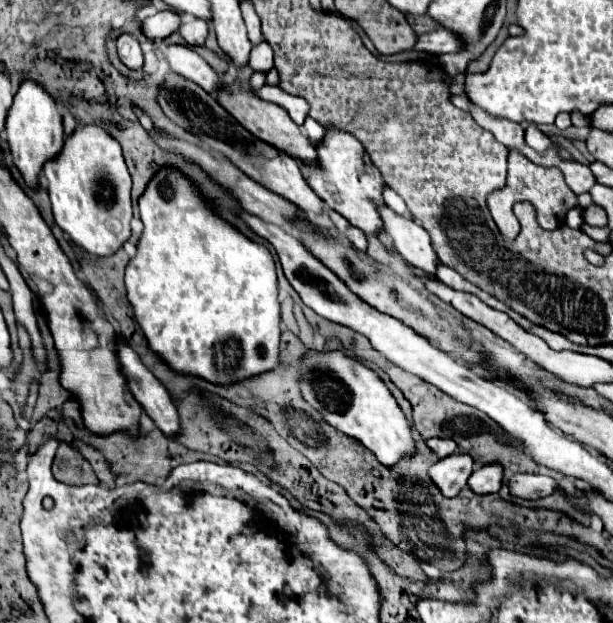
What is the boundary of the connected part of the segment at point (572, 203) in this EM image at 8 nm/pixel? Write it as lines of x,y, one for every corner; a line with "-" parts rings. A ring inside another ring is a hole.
510,151
510,155
508,155
508,183
504,185
504,189
498,189
498,191
490,193
490,197
488,197
488,209
490,209
492,217
494,217
500,233
504,235
504,239
510,239
510,241
516,239
516,235
520,233
518,219
512,211
512,205
518,203
518,201
530,201
536,207
538,223
544,229
560,227
566,219
566,213
570,209
580,207
578,205
578,195
566,185
564,175
558,167
542,167
542,165
536,165
536,163
528,161
522,153

